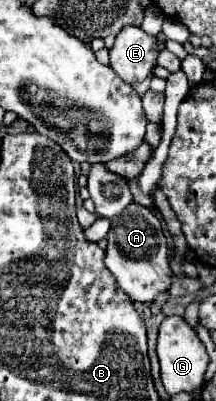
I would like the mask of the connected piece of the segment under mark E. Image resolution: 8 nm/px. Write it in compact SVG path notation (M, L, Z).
M127 25L109 51L111 69L127 83L139 83L151 75L159 57L159 37L145 33L141 27Z

